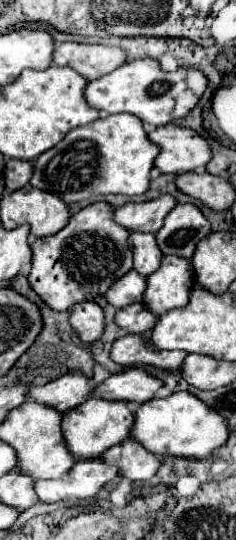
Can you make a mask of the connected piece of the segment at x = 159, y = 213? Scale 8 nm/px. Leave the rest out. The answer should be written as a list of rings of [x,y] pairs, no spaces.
[[[161,194],[149,202],[129,202],[115,208],[115,220],[133,232],[157,232],[163,226],[163,218],[177,206],[177,200],[169,194]]]

